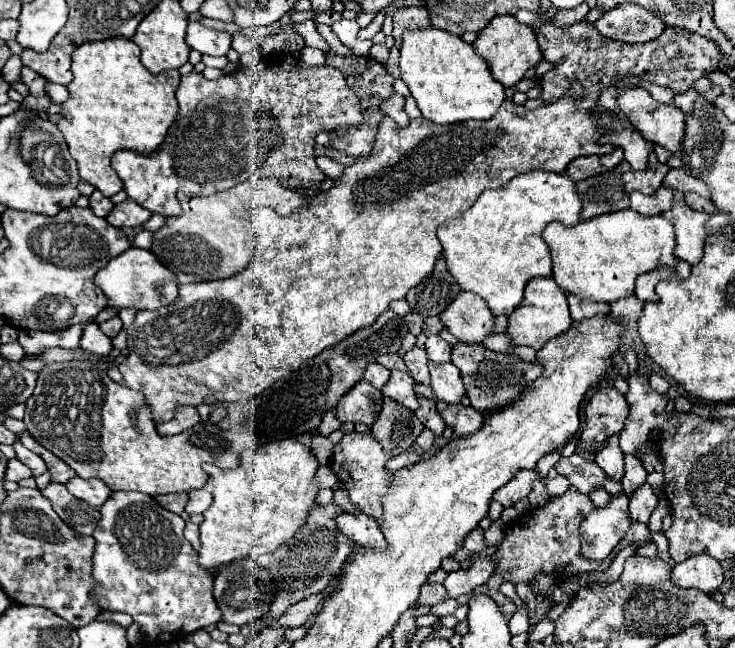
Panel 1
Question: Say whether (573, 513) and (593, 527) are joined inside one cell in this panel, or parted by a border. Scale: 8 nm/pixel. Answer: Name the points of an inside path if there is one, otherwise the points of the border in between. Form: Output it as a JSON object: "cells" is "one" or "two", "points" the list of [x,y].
{"cells":"two","points":[[597,507],[582,522],[581,553],[587,559],[605,562]]}

